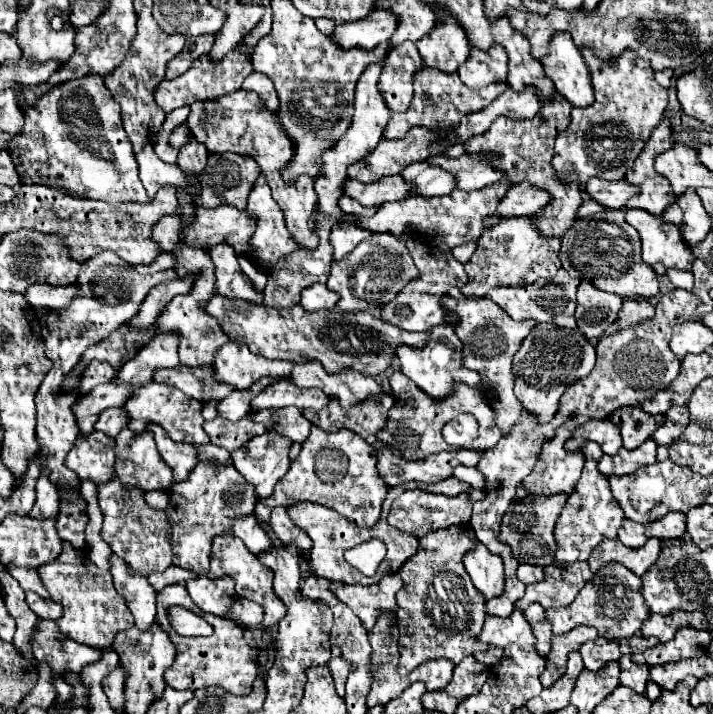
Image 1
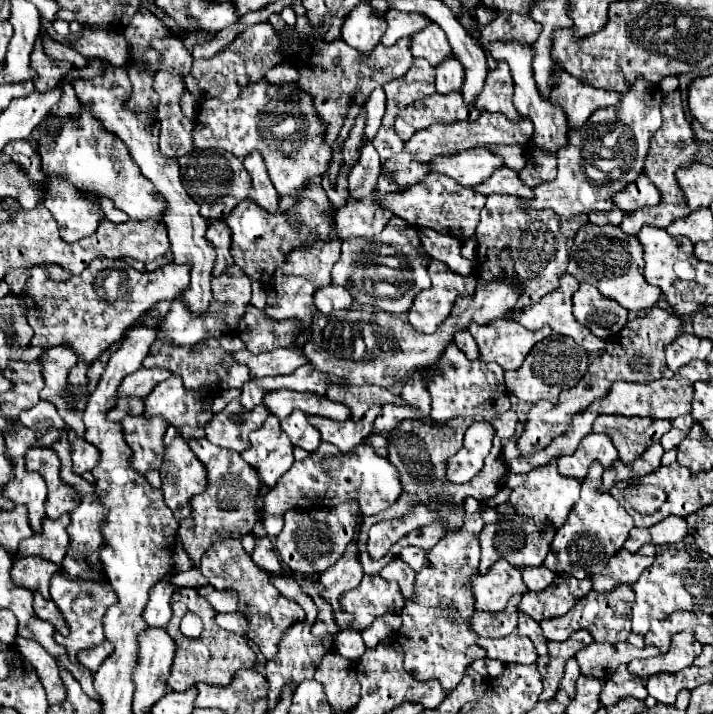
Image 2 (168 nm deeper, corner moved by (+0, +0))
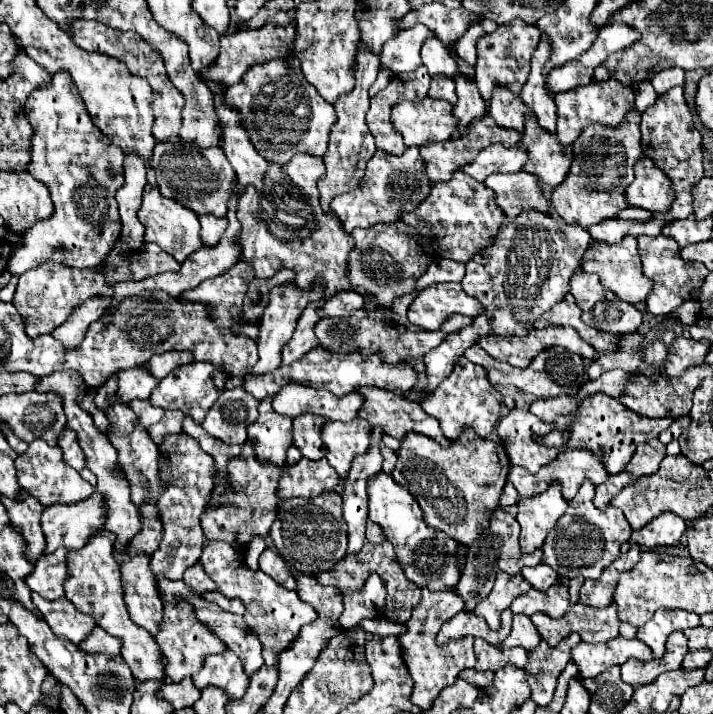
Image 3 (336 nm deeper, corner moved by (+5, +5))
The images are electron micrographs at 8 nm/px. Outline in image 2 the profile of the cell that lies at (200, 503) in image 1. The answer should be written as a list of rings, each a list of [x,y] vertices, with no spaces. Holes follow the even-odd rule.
[[[190,439],[188,445],[208,471],[206,491],[192,499],[192,515],[184,519],[178,529],[184,549],[188,551],[194,567],[198,567],[204,551],[220,537],[244,537],[252,533],[252,527],[258,521],[254,507],[254,499],[258,493],[258,475],[254,467],[248,465],[236,451],[216,447],[208,439]]]

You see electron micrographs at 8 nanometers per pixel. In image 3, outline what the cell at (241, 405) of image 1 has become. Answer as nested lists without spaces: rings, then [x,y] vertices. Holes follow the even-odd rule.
[[[313,348],[311,352],[305,354],[305,358],[301,358],[299,362],[293,362],[291,366],[281,366],[279,370],[273,370],[271,374],[249,374],[245,376],[245,384],[243,388],[255,396],[257,400],[263,400],[267,396],[273,396],[275,392],[279,392],[281,386],[293,382],[293,384],[303,384],[303,386],[311,386],[311,388],[321,388],[321,390],[329,390],[335,396],[345,396],[349,392],[355,392],[361,386],[377,386],[395,394],[405,394],[415,386],[415,378],[417,374],[413,372],[413,368],[409,364],[381,364],[379,356],[369,356],[363,358],[359,352],[351,352],[351,354],[331,354],[323,348]]]

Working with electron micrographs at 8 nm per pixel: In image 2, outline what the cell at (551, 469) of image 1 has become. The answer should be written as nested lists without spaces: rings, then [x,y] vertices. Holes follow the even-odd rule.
[[[556,459],[550,461],[546,467],[534,469],[528,475],[508,473],[506,487],[512,491],[510,503],[516,509],[516,513],[532,517],[538,529],[546,529],[548,525],[552,525],[558,531],[564,525],[564,519],[568,519],[572,507],[576,505],[576,501],[580,497],[580,483],[576,483],[576,479],[562,477],[556,471]]]

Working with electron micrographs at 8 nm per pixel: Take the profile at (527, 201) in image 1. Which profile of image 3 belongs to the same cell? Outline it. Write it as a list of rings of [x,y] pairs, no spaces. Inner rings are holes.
[[[633,106],[619,130],[611,130],[611,126],[587,126],[587,130],[583,130],[579,140],[573,144],[573,158],[577,158],[577,162],[551,196],[553,210],[567,224],[599,224],[607,218],[615,218],[619,210],[627,208],[623,190],[633,182],[633,166],[643,154],[639,122],[641,112]]]

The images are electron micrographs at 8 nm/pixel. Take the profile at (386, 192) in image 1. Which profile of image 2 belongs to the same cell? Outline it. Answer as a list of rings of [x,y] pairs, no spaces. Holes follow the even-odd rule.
[[[432,173],[424,183],[406,187],[404,193],[386,193],[384,199],[380,199],[380,205],[384,209],[390,209],[394,215],[408,221],[408,225],[416,227],[428,227],[438,233],[448,233],[456,237],[460,243],[466,243],[468,239],[476,237],[476,227],[480,221],[480,211],[486,203],[486,197],[472,187],[462,187],[454,179],[448,179],[446,175]]]

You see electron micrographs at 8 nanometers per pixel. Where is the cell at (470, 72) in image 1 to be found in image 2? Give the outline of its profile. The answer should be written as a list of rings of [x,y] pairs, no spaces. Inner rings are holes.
[[[504,61],[498,63],[496,71],[490,71],[484,83],[484,91],[480,93],[480,99],[476,99],[476,109],[488,111],[488,113],[504,113],[510,121],[520,121],[514,103],[514,81],[510,75],[510,69]]]

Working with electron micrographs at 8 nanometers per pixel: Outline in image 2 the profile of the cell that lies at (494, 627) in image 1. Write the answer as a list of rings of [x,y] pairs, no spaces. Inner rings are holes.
[[[516,633],[504,637],[504,639],[478,639],[478,643],[480,643],[480,647],[486,649],[488,659],[498,659],[506,665],[510,665],[510,663],[532,665],[538,657],[532,647],[532,641],[524,639]]]

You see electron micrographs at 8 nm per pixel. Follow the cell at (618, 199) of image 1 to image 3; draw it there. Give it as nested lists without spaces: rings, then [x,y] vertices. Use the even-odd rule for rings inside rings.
[[[641,156],[635,164],[635,180],[627,186],[627,204],[649,212],[667,210],[675,194],[671,190],[669,178],[653,164],[651,158]]]

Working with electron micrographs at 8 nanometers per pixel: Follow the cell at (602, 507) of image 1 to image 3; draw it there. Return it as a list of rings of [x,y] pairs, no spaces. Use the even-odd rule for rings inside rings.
[[[583,482],[579,494],[569,502],[567,512],[559,518],[555,530],[549,532],[543,544],[543,558],[545,564],[551,566],[563,578],[599,578],[605,566],[609,566],[621,552],[621,544],[629,540],[631,526],[625,520],[623,512],[615,506],[607,506],[605,510],[597,510],[591,502],[593,486],[591,482]],[[585,524],[585,530],[581,526]]]

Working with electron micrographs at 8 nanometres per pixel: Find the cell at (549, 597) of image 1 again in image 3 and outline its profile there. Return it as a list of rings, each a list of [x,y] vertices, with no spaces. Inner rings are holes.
[[[559,578],[559,582],[555,586],[551,586],[551,590],[547,592],[539,592],[535,588],[531,588],[527,594],[521,594],[519,598],[515,598],[515,602],[511,604],[513,614],[535,614],[535,612],[543,612],[547,616],[553,618],[561,618],[567,608],[579,600],[579,590],[583,586],[581,578]]]

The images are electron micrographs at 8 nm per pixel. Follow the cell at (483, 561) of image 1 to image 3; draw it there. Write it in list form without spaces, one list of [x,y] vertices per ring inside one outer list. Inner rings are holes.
[[[499,574],[499,578],[495,578],[495,586],[493,586],[491,594],[487,594],[487,598],[483,598],[483,602],[479,602],[479,606],[475,608],[475,614],[483,616],[491,630],[499,630],[501,612],[505,608],[509,608],[511,602],[519,594],[525,594],[527,590],[531,590],[531,584],[525,578],[521,578],[519,574],[517,576]]]

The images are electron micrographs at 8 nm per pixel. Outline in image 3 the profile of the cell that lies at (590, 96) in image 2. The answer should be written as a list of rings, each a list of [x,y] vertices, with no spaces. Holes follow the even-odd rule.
[[[613,78],[609,82],[591,82],[587,86],[579,86],[579,90],[567,90],[567,94],[555,94],[557,116],[559,116],[555,136],[563,146],[571,146],[577,140],[579,132],[593,122],[605,126],[617,126],[625,118],[625,112],[633,106],[633,100],[635,100],[633,88],[623,86]]]

